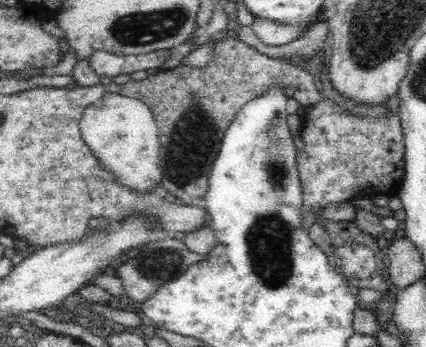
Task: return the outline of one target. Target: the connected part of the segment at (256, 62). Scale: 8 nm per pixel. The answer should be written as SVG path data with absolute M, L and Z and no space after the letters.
M232 33L227 39L219 41L214 46L212 62L206 68L187 68L176 66L166 71L154 71L149 78L142 81L132 79L121 87L121 94L127 97L134 97L136 100L144 101L151 109L159 132L159 167L162 171L162 178L156 184L157 190L170 193L177 198L179 204L194 204L194 200L205 198L209 189L209 174L220 151L225 130L233 121L233 118L240 112L240 109L256 96L271 91L274 87L280 87L282 91L292 86L306 86L306 104L312 104L316 96L320 96L310 80L310 74L304 70L286 64L282 58L274 59L258 52L254 47L249 47L240 41Z

